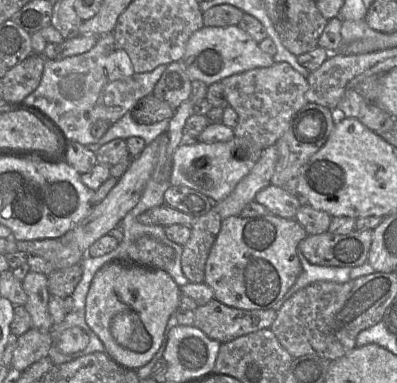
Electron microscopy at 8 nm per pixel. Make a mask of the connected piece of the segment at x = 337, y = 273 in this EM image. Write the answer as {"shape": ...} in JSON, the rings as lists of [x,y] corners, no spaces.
{"shape":[[[299,246],[297,249],[297,255],[300,260],[302,270],[296,282],[286,293],[285,300],[296,293],[298,290],[316,281],[345,283],[351,279],[350,270],[352,267],[321,266],[312,264],[299,250]]]}

